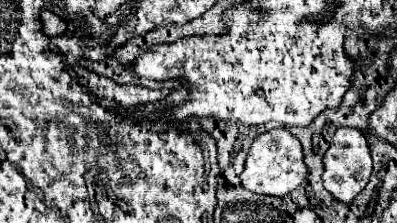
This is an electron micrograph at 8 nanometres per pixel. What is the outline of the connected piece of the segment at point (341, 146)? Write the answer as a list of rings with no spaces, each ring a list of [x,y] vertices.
[[[339,127],[337,133],[333,135],[333,141],[323,157],[323,187],[341,203],[351,203],[367,185],[369,175],[373,171],[371,165],[371,153],[369,153],[369,145],[367,139],[361,131],[351,129],[351,127]]]

